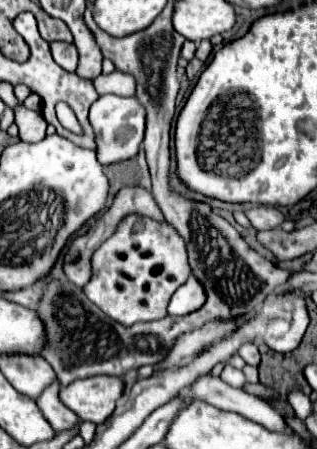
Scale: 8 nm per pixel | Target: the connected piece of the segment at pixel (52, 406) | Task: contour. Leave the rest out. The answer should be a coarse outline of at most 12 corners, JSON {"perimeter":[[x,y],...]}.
{"perimeter":[[49,386],[37,400],[55,432],[81,424],[77,414],[57,398],[59,386]]}

